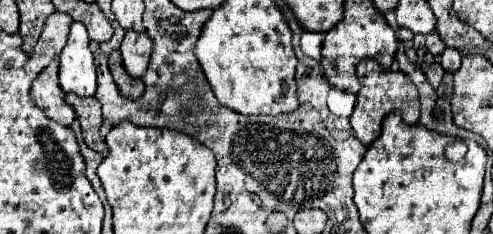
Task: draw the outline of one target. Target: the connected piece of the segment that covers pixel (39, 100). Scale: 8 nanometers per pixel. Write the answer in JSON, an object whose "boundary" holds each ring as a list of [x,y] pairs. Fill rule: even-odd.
{"boundary":[[[55,57],[33,81],[31,99],[39,109],[43,109],[43,113],[49,119],[61,125],[71,125],[75,119],[75,111],[71,105],[65,103],[65,93],[61,91],[57,81],[57,69],[59,69],[59,57]]]}

